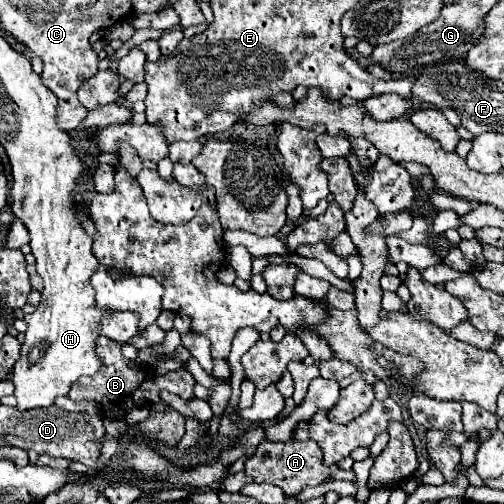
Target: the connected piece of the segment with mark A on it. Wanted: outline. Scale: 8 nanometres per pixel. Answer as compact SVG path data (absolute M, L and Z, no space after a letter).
M290 439L286 442L270 442L264 440L256 450L256 455L248 459L245 465L245 471L252 477L255 483L270 483L274 486L280 486L286 496L294 496L314 484L322 484L328 478L332 480L346 480L356 484L356 474L354 470L340 470L336 464L322 464L322 452L319 446L313 440L298 441Z

